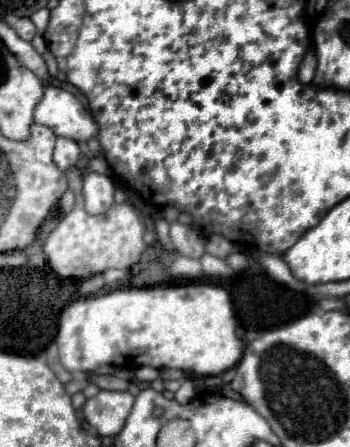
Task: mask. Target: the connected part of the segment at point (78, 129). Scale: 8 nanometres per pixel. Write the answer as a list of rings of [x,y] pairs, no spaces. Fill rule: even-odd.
[[[49,85],[35,107],[35,121],[53,129],[59,137],[69,137],[77,143],[87,143],[97,137],[99,125],[91,111],[69,91]]]

